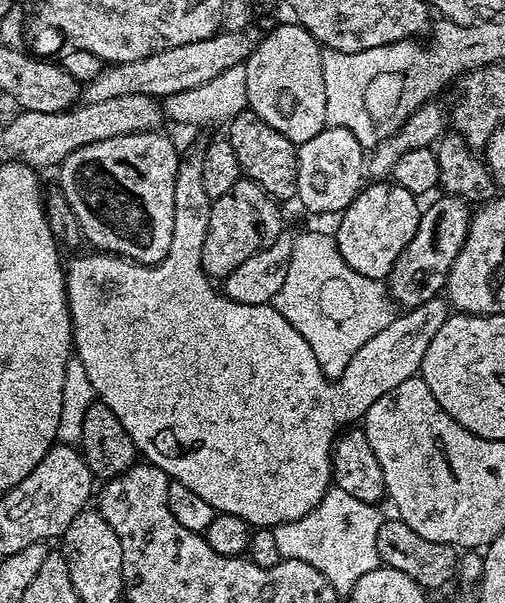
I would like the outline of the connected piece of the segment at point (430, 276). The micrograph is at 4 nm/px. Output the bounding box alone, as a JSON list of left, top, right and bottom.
[385,195,472,310]

